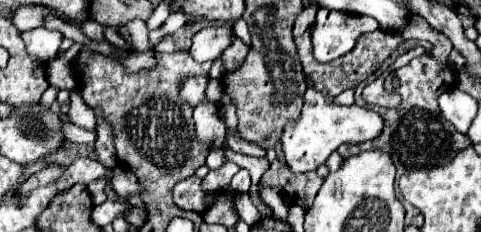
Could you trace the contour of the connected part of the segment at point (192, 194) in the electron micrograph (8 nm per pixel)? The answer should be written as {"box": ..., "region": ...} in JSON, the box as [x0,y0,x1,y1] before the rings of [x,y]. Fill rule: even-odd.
{"box":[173,175,219,215],"region":[[[191,175],[173,187],[175,205],[179,209],[195,211],[199,215],[203,215],[217,199],[219,199],[219,193],[217,191],[205,191],[201,187],[201,179],[197,175]],[[209,195],[213,195],[213,197],[209,199]]]}

